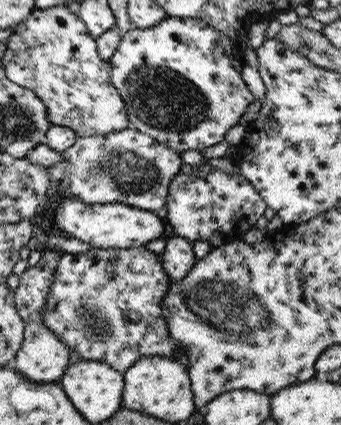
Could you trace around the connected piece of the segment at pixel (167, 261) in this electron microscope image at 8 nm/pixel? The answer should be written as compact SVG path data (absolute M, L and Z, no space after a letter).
M172 233L164 241L160 263L170 282L186 275L187 269L196 261L192 253L192 242Z

